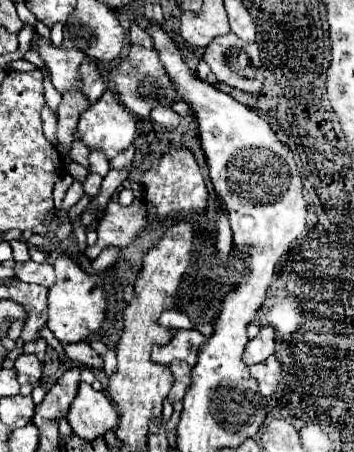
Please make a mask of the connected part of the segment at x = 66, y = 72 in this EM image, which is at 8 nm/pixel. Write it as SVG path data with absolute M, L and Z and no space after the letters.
M36 36L32 38L30 50L38 52L44 64L50 70L52 84L60 94L76 90L80 86L80 76L78 76L78 66L84 60L82 50L78 50L68 38L60 46L54 46L50 38Z

